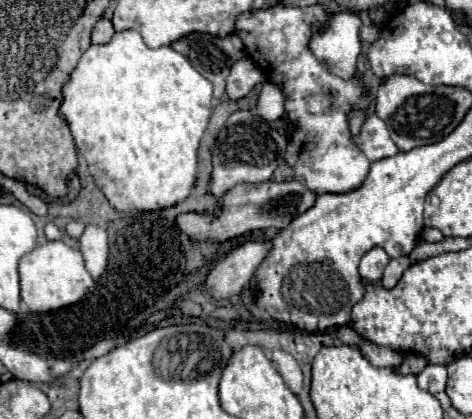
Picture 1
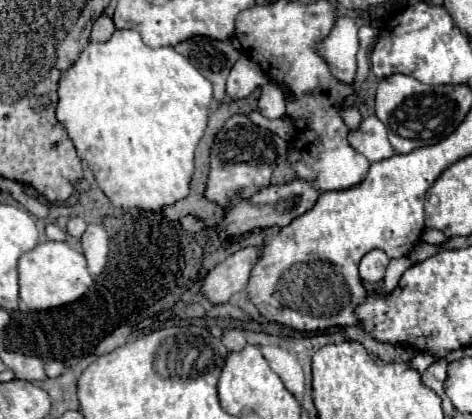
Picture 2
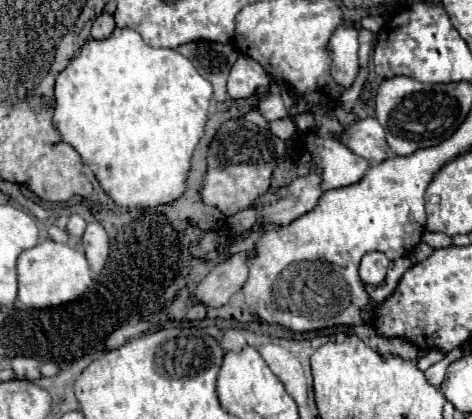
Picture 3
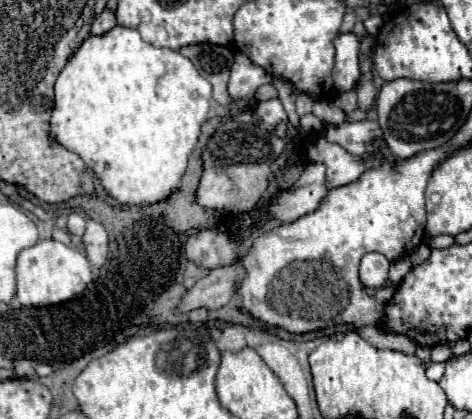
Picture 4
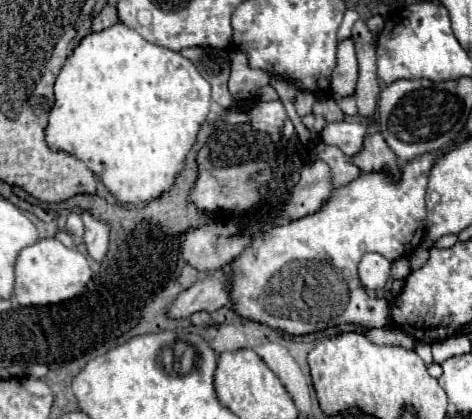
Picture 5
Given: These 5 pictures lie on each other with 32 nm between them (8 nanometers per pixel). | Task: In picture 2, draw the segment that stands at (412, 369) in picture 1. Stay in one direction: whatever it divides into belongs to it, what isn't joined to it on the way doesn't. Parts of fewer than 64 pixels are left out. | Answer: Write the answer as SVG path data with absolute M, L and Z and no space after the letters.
M418 352L412 360L408 360L408 366L414 368L414 370L418 370L418 372L424 372L434 360L436 360L436 358L434 358L432 354L422 354L422 352Z

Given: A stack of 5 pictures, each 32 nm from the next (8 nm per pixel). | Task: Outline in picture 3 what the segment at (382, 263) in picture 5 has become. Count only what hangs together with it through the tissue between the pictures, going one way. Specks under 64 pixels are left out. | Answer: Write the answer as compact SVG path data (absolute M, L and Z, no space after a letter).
M368 252L360 262L360 278L364 284L378 286L386 278L390 260L382 252Z

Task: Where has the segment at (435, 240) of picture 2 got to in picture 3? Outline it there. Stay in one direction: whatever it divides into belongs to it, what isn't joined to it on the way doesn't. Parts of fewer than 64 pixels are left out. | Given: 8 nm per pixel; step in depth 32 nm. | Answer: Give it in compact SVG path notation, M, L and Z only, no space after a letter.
M424 232L422 240L432 248L446 248L452 244L452 238L448 234L442 234L442 232Z

